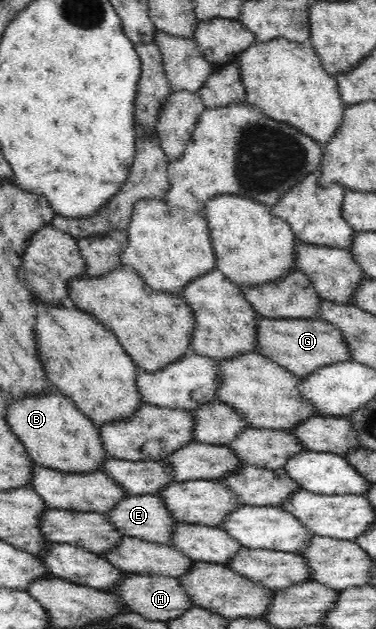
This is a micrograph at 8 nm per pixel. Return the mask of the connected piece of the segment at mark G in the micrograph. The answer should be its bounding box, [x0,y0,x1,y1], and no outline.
[256,316,351,376]

